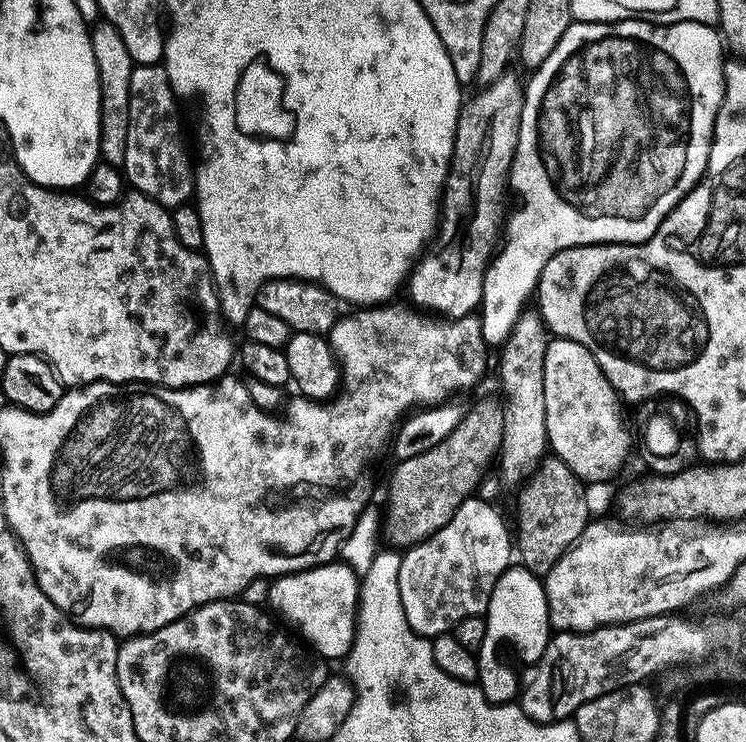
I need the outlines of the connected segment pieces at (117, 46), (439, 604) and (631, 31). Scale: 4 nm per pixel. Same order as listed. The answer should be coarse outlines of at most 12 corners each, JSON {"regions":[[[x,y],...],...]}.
{"regions":[[[91,34],[100,79],[100,160],[120,166],[134,65],[122,34]],[[469,498],[402,555],[420,636],[484,616],[514,560],[495,503]],[[573,22],[526,80],[478,315],[703,178],[711,24]]]}

